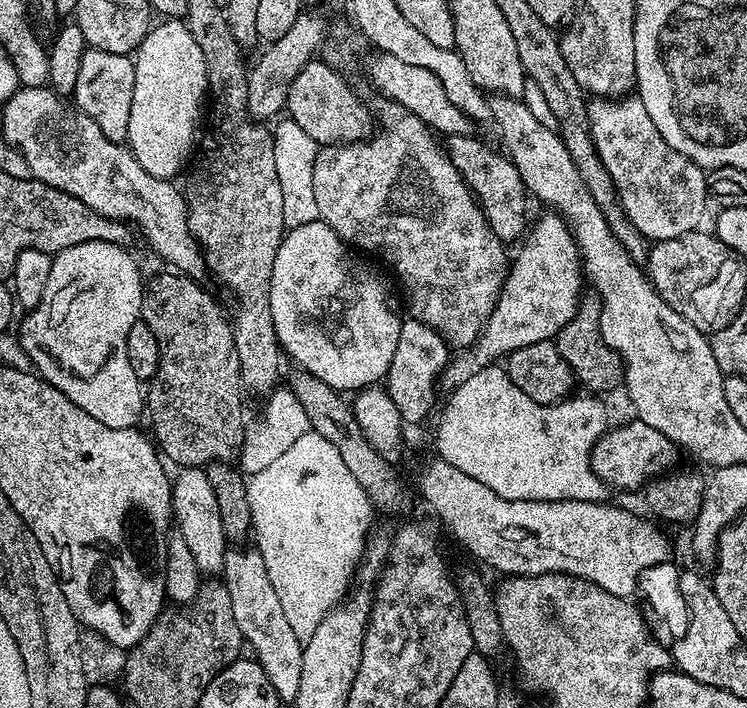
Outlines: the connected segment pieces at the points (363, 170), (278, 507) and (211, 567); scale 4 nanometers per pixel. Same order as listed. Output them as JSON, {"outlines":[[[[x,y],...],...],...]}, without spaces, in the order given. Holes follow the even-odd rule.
{"outlines":[[[[385,99],[382,104],[384,105],[381,106],[380,112],[378,108],[378,131],[369,136],[367,140],[360,140],[356,144],[324,146],[317,151],[314,162],[314,202],[318,202],[318,217],[329,224],[344,239],[345,244],[361,253],[373,252],[374,255],[381,256],[396,271],[401,286],[405,288],[404,300],[408,303],[407,315],[411,319],[421,320],[440,333],[453,349],[469,348],[484,331],[484,324],[487,323],[500,298],[500,291],[510,267],[510,252],[504,249],[507,248],[505,241],[499,240],[494,234],[494,230],[490,230],[484,212],[477,204],[476,198],[468,188],[468,183],[462,178],[462,174],[458,174],[454,162],[449,158],[445,145],[438,139],[437,133],[425,125],[421,118],[415,117],[410,110],[404,109],[395,101]]],[[[311,430],[302,434],[290,450],[270,462],[266,470],[251,473],[247,492],[255,545],[266,562],[270,582],[274,582],[274,590],[278,590],[290,626],[301,641],[307,642],[328,613],[349,595],[348,583],[357,575],[370,540],[368,531],[372,528],[374,505],[366,490],[358,486],[358,478],[354,478],[342,462],[337,448],[326,442],[322,434]]],[[[181,467],[171,481],[172,511],[174,522],[180,526],[178,534],[186,538],[186,546],[190,546],[190,554],[194,554],[194,562],[201,573],[216,574],[224,567],[226,539],[222,532],[221,515],[218,514],[218,503],[213,487],[203,467]],[[212,572],[212,573],[208,573]]]]}

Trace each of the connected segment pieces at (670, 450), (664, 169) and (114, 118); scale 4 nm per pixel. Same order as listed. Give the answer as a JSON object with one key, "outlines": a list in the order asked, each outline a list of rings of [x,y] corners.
{"outlines":[[[[629,420],[629,424],[609,427],[592,448],[592,473],[609,489],[643,489],[653,477],[671,469],[671,464],[676,460],[678,446],[666,434],[654,430],[654,426],[646,426],[646,422],[641,420]]],[[[625,94],[619,98],[596,98],[587,105],[589,122],[592,127],[593,144],[597,148],[598,158],[602,160],[603,166],[609,171],[610,178],[616,184],[616,194],[619,204],[625,210],[625,217],[634,224],[645,236],[649,242],[657,240],[669,240],[670,238],[678,238],[687,232],[695,232],[701,227],[700,224],[704,220],[704,207],[710,204],[708,195],[708,182],[706,179],[705,169],[698,167],[690,158],[686,158],[686,154],[678,154],[678,150],[674,150],[674,146],[670,146],[666,142],[666,138],[662,138],[662,134],[658,134],[658,126],[654,126],[653,119],[650,114],[646,114],[646,106],[642,106],[639,95]]],[[[85,48],[82,54],[82,62],[78,66],[78,82],[74,82],[74,104],[79,111],[85,112],[94,122],[98,122],[98,127],[110,142],[124,144],[128,139],[130,130],[130,102],[134,102],[134,70],[136,65],[131,55],[110,54],[106,50],[97,48]]]]}

